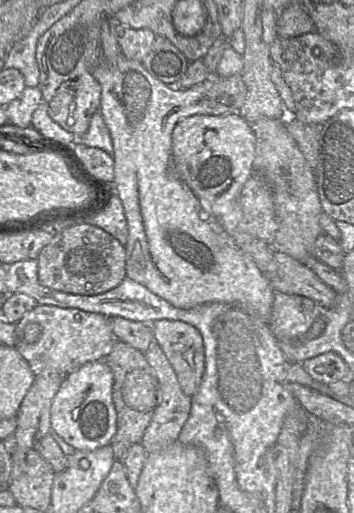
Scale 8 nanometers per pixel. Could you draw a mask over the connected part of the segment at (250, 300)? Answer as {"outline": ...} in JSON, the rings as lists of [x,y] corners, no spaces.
{"outline":[[[120,54],[115,63],[102,62],[94,67],[92,69],[92,75],[102,88],[99,111],[101,112],[105,125],[110,132],[113,144],[114,179],[112,184],[114,193],[119,196],[122,202],[128,226],[128,237],[125,245],[126,277],[145,286],[148,290],[177,308],[191,309],[207,303],[221,302],[231,306],[241,307],[250,315],[268,323],[275,293],[269,280],[259,270],[252,257],[239,248],[229,234],[223,229],[218,220],[203,208],[201,201],[194,192],[184,182],[175,178],[171,174],[172,132],[176,124],[180,120],[193,115],[223,115],[239,112],[247,96],[247,88],[241,74],[239,73],[229,77],[212,75],[202,83],[194,85],[188,89],[181,89],[178,84],[166,85],[162,83],[147,71],[142,62],[127,59],[124,55]]]}

